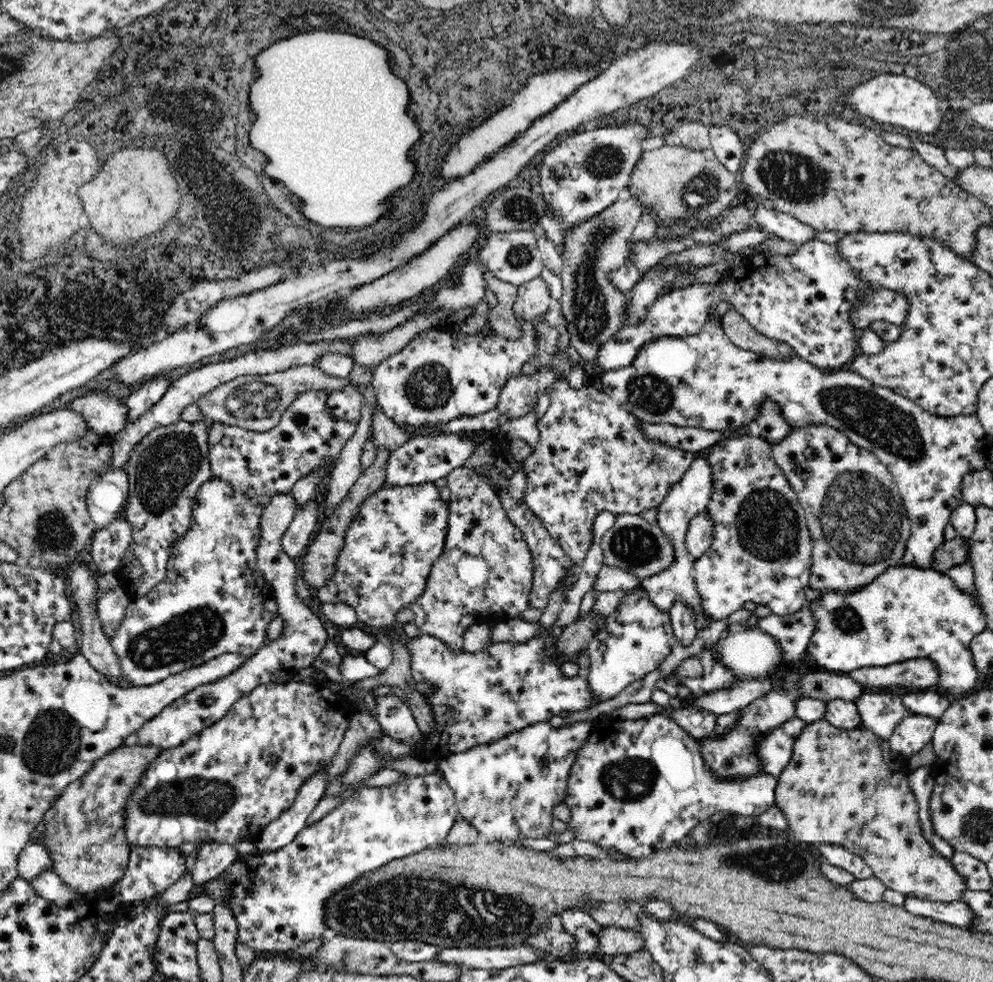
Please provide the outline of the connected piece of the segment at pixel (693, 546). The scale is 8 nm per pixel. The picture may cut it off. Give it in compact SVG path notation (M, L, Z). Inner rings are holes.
M704 510L690 520L684 544L688 548L688 554L692 554L694 560L698 560L712 548L712 542L714 542L714 526L710 514Z

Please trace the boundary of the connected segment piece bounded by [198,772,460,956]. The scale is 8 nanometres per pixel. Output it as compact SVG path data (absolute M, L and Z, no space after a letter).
M438 772L426 776L412 776L394 786L362 786L350 792L342 804L338 804L322 820L308 824L290 844L278 852L256 850L254 854L240 854L240 858L216 880L204 884L198 892L218 904L230 904L234 920L238 922L238 942L252 948L256 954L296 954L298 946L306 940L330 936L326 916L332 898L342 888L354 884L362 874L374 872L392 860L400 860L422 852L426 848L442 846L448 838L456 818L460 816L456 794Z

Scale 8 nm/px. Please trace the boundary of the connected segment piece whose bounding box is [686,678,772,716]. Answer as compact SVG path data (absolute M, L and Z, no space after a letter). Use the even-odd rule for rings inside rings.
M734 678L734 686L724 692L710 692L708 696L698 696L686 702L690 708L706 710L716 716L738 712L752 704L758 698L764 698L772 692L770 680L756 680L756 678Z

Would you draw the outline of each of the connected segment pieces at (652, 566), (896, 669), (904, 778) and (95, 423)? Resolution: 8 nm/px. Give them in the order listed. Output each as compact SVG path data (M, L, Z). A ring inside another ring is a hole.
M620 514L614 528L606 534L602 540L602 554L606 566L616 566L622 570L628 570L642 580L660 574L662 570L668 570L668 566L674 560L674 548L668 542L666 534L656 526L640 518L638 514Z
M908 660L906 664L890 664L878 668L858 668L848 674L856 684L866 684L868 690L894 692L896 686L904 690L936 690L940 670L932 660Z
M826 718L806 724L802 736L794 744L790 764L778 776L776 800L778 806L792 830L794 838L806 844L836 844L844 846L848 852L858 854L874 870L874 876L880 878L888 890L902 892L914 900L930 900L952 904L962 900L966 894L964 880L956 874L950 860L944 860L922 836L920 830L920 806L908 786L910 758L900 756L890 748L890 742L884 742L872 730L856 726L852 730L840 730L828 724Z
M100 388L98 392L90 392L88 396L80 396L70 410L80 412L80 416L86 418L90 430L94 434L118 434L126 428L126 406L120 406L120 402L110 394L110 390Z

